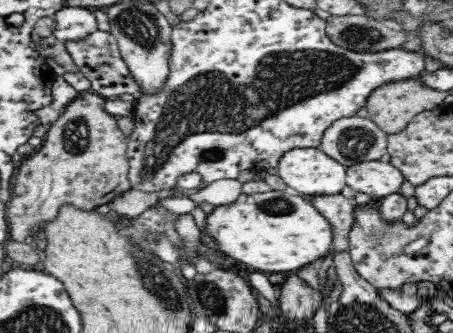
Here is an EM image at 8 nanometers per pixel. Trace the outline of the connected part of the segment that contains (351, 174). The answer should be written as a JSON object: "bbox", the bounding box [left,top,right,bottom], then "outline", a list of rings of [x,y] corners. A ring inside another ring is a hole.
{"bbox":[346,160,404,201],"outline":[[[368,160],[346,168],[346,182],[357,192],[365,192],[377,201],[397,194],[404,182],[404,175],[389,162]]]}

